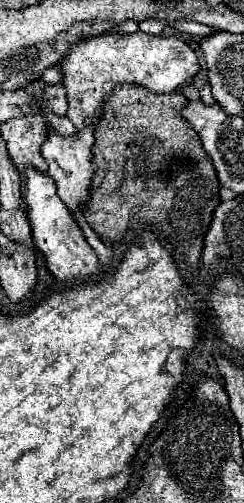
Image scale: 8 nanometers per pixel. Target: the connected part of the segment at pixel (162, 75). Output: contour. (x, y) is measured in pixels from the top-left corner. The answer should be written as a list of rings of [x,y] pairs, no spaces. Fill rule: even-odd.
[[[141,30],[133,34],[105,32],[99,36],[89,36],[73,44],[67,56],[61,58],[59,68],[63,72],[63,88],[67,94],[67,118],[81,126],[85,118],[97,122],[101,116],[101,102],[115,86],[123,82],[141,84],[151,92],[173,92],[181,84],[189,84],[195,74],[199,74],[197,54],[175,36],[149,36]]]

